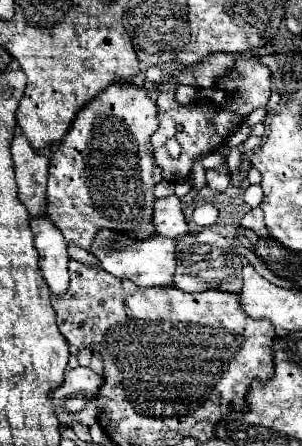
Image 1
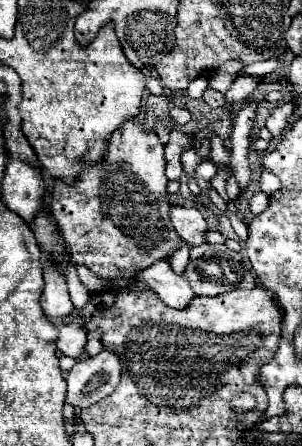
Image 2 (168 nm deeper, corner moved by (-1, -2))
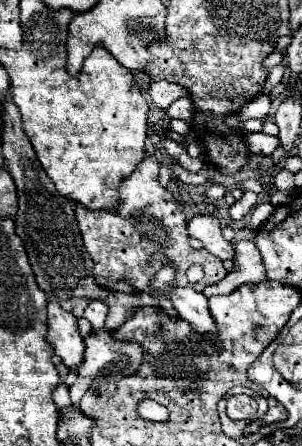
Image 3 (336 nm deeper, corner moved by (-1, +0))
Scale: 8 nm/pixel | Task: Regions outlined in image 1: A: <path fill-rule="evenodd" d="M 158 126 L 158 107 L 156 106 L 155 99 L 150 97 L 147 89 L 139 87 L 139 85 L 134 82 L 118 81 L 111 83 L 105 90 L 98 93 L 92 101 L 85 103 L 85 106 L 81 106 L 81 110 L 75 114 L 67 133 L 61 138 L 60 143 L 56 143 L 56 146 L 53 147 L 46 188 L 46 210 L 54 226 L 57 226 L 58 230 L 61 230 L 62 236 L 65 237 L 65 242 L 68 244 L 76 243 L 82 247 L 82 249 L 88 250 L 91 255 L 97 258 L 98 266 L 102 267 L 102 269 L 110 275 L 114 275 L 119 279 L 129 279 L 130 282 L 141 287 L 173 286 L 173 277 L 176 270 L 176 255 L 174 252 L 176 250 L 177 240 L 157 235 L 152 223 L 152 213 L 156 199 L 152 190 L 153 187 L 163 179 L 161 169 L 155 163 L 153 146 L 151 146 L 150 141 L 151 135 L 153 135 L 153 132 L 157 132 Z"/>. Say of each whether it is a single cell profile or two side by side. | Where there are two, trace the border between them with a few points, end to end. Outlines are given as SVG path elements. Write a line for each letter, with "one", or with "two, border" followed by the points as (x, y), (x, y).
A: two, border (156, 234), (144, 238), (132, 238), (125, 232), (103, 227), (91, 239), (88, 250)

